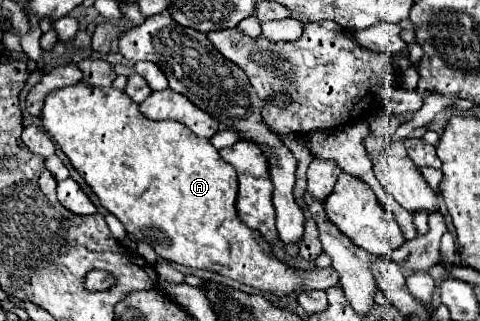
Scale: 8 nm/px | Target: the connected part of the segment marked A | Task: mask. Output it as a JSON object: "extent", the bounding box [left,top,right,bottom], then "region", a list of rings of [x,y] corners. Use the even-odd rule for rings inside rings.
{"extent":[41,80,341,296],"region":[[[83,80],[77,86],[53,90],[45,98],[41,122],[47,134],[67,154],[75,170],[99,196],[101,204],[125,224],[129,234],[135,234],[143,242],[151,244],[161,258],[189,268],[207,268],[253,288],[269,290],[277,296],[285,296],[301,286],[327,290],[341,284],[337,270],[331,266],[301,272],[289,268],[285,262],[279,262],[271,252],[271,244],[267,244],[259,232],[247,228],[237,218],[237,172],[219,156],[219,150],[209,140],[195,136],[185,124],[173,120],[153,122],[145,118],[139,104],[133,102],[123,90],[113,86],[97,88]]]}

